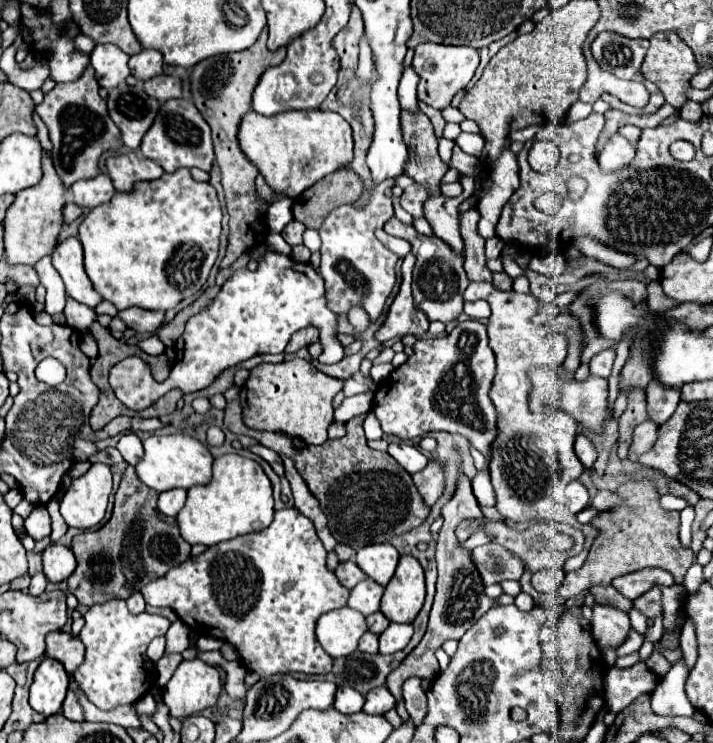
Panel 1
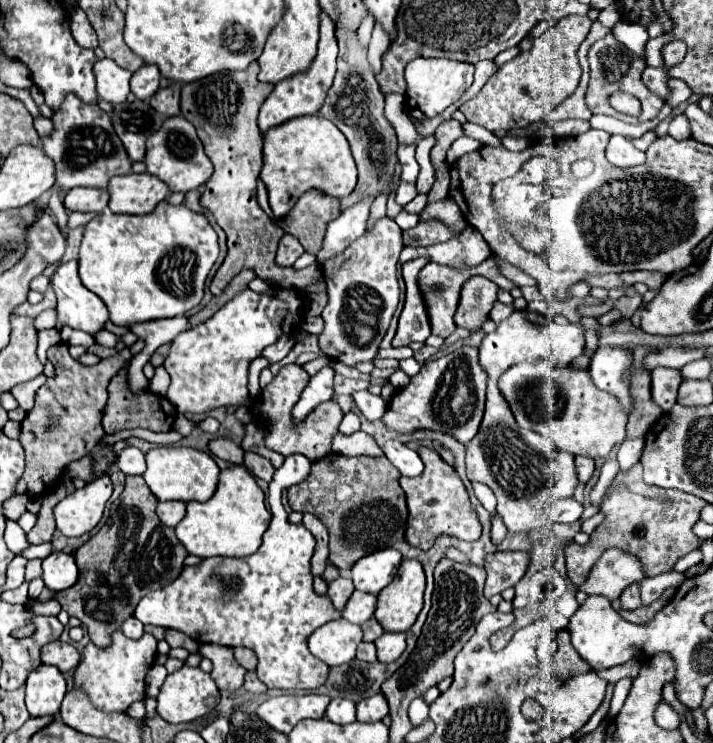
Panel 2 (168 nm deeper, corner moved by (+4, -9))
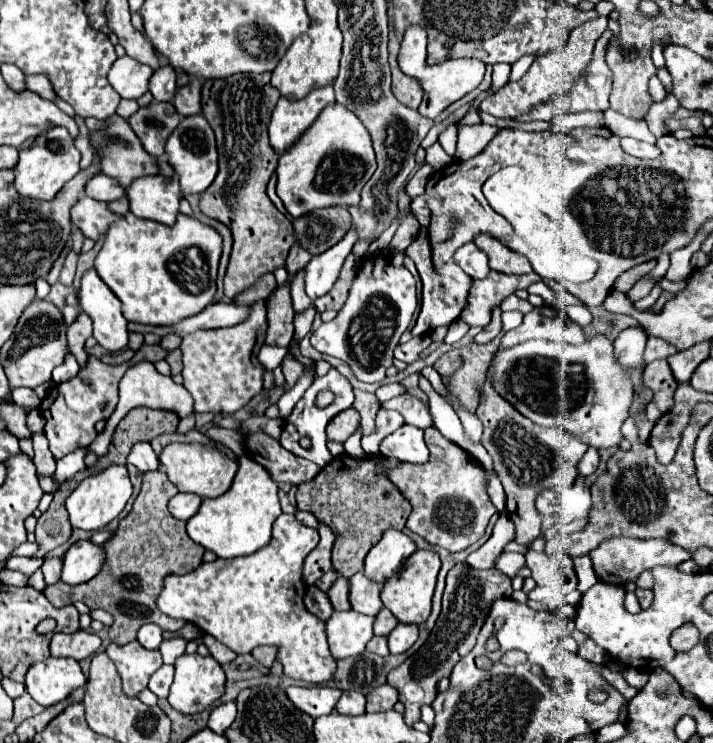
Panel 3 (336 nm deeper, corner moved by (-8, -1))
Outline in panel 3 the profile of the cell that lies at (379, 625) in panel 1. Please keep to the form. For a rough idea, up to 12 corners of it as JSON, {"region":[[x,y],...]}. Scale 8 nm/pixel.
{"region":[[384,607],[376,615],[374,635],[388,635],[398,619]]}

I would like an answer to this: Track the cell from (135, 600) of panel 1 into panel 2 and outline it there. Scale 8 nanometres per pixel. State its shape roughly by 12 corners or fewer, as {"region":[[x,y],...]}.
{"region":[[128,617],[122,633],[128,639],[140,639],[144,633],[136,617]]}

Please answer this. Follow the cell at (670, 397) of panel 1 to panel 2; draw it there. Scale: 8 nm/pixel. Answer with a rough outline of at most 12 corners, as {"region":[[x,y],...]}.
{"region":[[680,369],[652,371],[652,399],[668,413],[676,403]]}

